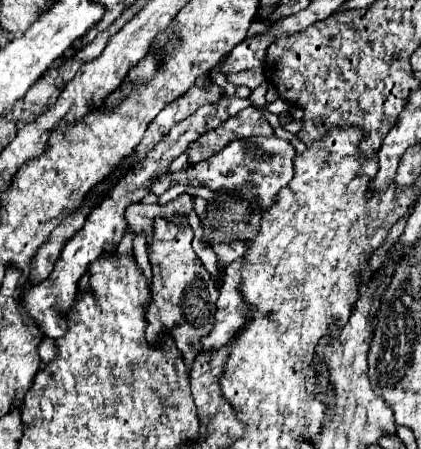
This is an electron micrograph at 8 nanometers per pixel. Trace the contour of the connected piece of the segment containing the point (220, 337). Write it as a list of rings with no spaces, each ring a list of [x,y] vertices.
[[[242,259],[234,261],[226,269],[226,281],[220,289],[220,297],[216,303],[216,315],[214,315],[214,327],[208,335],[202,337],[198,351],[218,351],[222,349],[230,337],[246,323],[250,317],[250,307],[242,303],[242,297],[236,293],[238,285],[238,271],[240,271]]]

